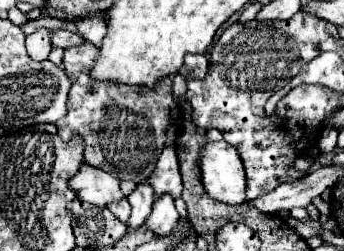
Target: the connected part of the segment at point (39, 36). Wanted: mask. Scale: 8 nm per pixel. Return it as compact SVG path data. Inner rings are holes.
M38 29L32 35L28 35L26 37L28 55L36 61L44 61L52 51L52 39L50 37L52 37L50 29Z

